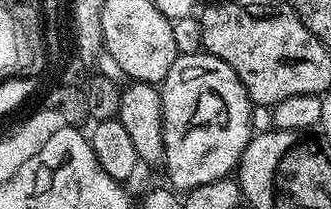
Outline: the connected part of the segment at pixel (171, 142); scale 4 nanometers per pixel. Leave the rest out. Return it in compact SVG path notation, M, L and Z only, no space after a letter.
M196 51L197 53L182 52L175 59L175 63L171 63L171 71L167 71L165 80L160 82L159 88L161 90L161 130L163 131L163 143L165 144L165 160L163 162L163 169L169 172L169 177L172 188L177 191L188 191L199 187L203 183L215 183L219 179L229 177L230 174L236 170L241 163L241 156L247 147L251 130L249 124L253 121L254 110L251 108L251 102L247 91L243 87L243 83L239 83L239 75L235 75L235 71L231 71L231 67L227 67L227 63L223 63L223 59L219 59L215 55L206 53L204 51Z

